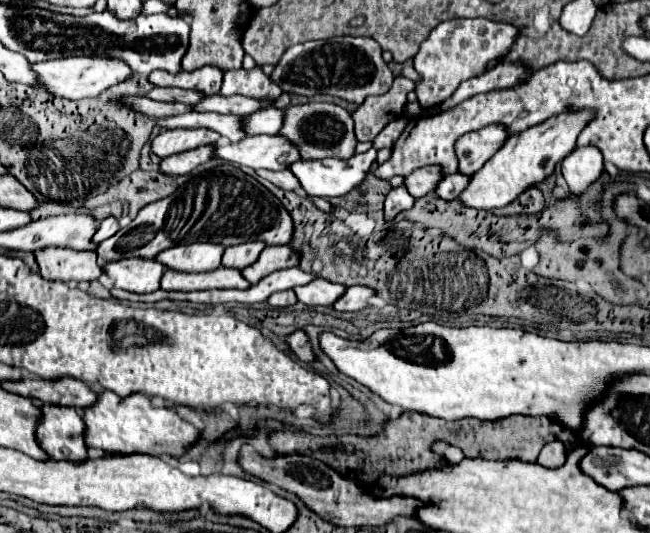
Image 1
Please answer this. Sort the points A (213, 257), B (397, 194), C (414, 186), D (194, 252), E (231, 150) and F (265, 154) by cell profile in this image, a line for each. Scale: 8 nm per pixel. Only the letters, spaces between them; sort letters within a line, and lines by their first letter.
A D
B
C
E F

